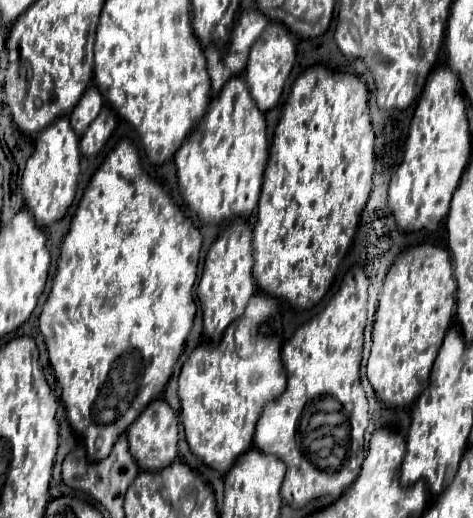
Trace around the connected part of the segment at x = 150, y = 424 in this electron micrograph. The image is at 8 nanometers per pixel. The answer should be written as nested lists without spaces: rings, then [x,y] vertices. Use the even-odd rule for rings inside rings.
[[[154,400],[128,428],[126,438],[130,442],[130,452],[142,470],[162,470],[172,464],[178,454],[178,414],[168,406],[166,400]]]

